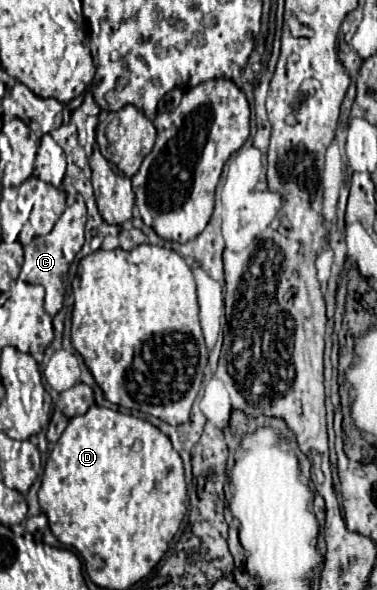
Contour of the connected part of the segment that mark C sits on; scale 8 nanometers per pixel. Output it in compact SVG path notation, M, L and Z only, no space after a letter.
M81 194L67 196L67 208L61 220L47 236L35 238L31 244L24 247L24 263L21 267L19 279L27 280L31 284L41 284L45 288L45 310L49 316L55 316L63 308L63 296L68 285L68 272L75 254L83 248L85 242L85 222L87 222L87 208Z

